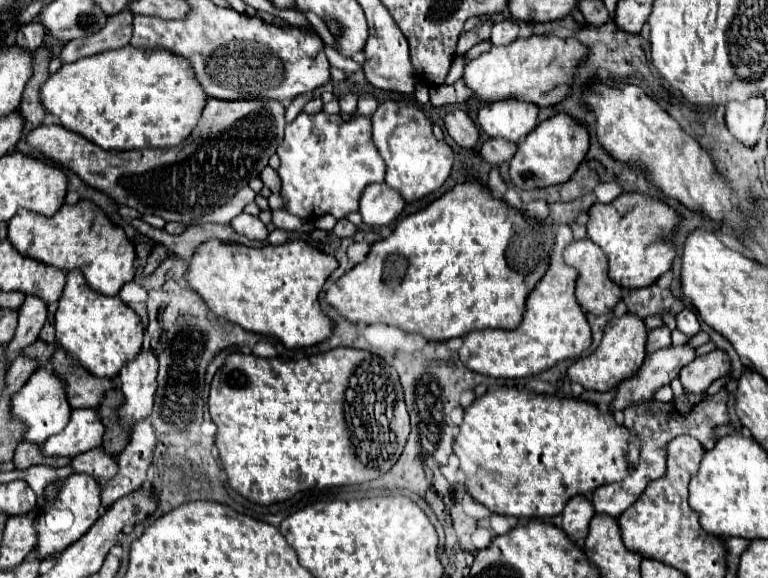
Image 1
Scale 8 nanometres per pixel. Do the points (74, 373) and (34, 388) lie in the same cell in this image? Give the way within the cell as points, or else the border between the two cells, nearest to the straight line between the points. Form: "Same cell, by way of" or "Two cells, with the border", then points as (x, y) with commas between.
Two cells, with the border (51, 369), (54, 369), (56, 372), (59, 372), (61, 374), (61, 377), (65, 379), (68, 400), (70, 401), (70, 406), (73, 409)

